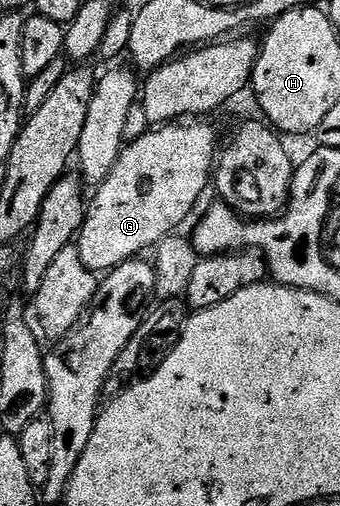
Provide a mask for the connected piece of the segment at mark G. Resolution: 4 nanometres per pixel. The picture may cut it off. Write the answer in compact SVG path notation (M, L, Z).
M171 123L151 128L143 137L129 142L123 148L116 167L108 179L97 186L98 193L89 202L86 221L76 238L78 257L96 275L105 274L126 261L135 260L145 249L153 250L175 232L177 225L186 221L186 216L194 209L194 204L202 197L206 185L211 184L216 168L216 145L214 149L214 129L210 123Z

